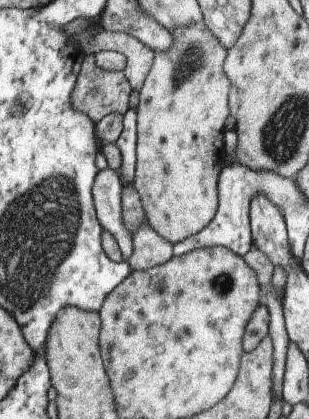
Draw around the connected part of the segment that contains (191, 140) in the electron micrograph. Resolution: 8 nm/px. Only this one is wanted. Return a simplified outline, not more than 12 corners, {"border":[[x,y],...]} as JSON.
{"border":[[173,31],[139,91],[132,184],[168,242],[218,208],[226,47]]}

